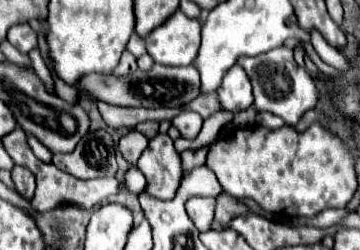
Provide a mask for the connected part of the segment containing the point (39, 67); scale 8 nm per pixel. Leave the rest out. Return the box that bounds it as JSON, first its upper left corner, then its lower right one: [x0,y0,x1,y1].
[28,48,56,95]

